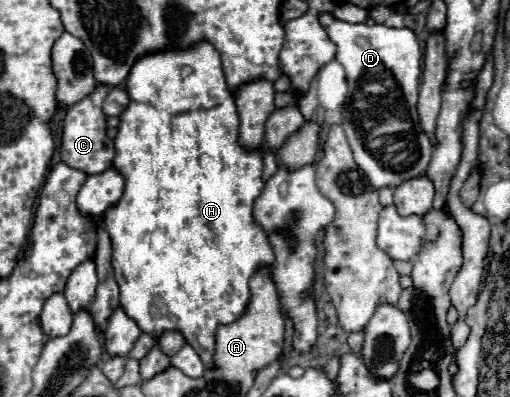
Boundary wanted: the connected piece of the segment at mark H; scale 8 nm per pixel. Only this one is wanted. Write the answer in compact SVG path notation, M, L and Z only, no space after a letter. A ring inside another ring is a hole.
M200 42L186 52L158 52L158 56L142 56L142 60L138 60L138 64L134 64L134 68L130 70L130 76L126 80L126 90L130 94L130 104L120 114L118 136L114 140L116 144L114 170L124 176L126 186L124 186L122 200L116 206L112 206L104 218L104 228L112 242L112 268L114 268L116 282L120 286L120 306L126 312L126 316L132 318L138 324L138 328L146 334L162 336L162 332L166 330L178 330L186 338L186 342L198 352L204 366L216 368L214 364L216 328L222 324L232 324L246 312L246 306L250 302L250 286L248 286L250 276L260 268L274 266L274 252L266 238L266 232L254 226L254 218L252 218L252 204L264 188L264 182L260 178L262 156L258 150L248 152L238 144L238 114L234 106L234 96L226 86L220 56L208 42ZM154 298L160 298L160 302L166 304L162 306L162 312L156 312Z

